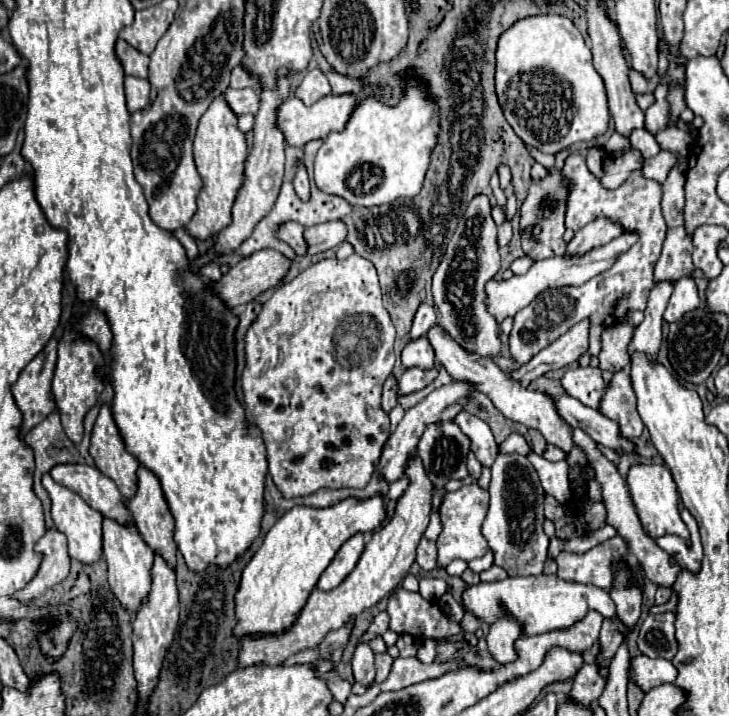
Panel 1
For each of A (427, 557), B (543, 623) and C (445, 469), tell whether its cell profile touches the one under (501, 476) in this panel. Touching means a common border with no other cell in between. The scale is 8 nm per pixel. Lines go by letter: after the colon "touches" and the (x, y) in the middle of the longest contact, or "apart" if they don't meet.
A: apart
B: touches (525, 575)
C: apart

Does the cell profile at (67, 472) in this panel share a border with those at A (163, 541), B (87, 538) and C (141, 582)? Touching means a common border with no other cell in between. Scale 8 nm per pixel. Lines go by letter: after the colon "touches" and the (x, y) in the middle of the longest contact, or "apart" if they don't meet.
A: touches (129, 510)
B: touches (76, 494)
C: touches (117, 521)

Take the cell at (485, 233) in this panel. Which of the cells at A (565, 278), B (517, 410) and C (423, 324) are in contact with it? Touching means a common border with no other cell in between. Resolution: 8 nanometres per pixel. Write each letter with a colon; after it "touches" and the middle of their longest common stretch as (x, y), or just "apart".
A: touches (485, 303)
B: touches (460, 345)
C: touches (437, 313)

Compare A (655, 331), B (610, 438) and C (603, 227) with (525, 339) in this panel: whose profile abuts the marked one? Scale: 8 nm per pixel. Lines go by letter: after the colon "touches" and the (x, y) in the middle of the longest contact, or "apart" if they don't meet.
A: touches (648, 297)
B: apart
C: touches (600, 217)

